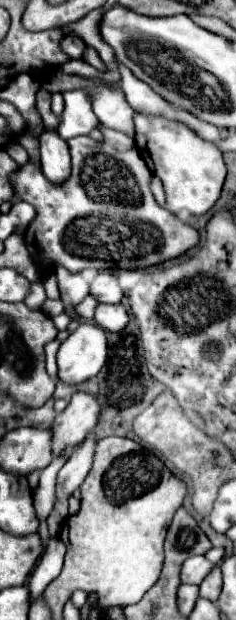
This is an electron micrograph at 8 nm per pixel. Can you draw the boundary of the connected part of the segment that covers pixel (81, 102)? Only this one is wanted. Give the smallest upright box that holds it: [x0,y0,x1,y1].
[58,90,98,140]

